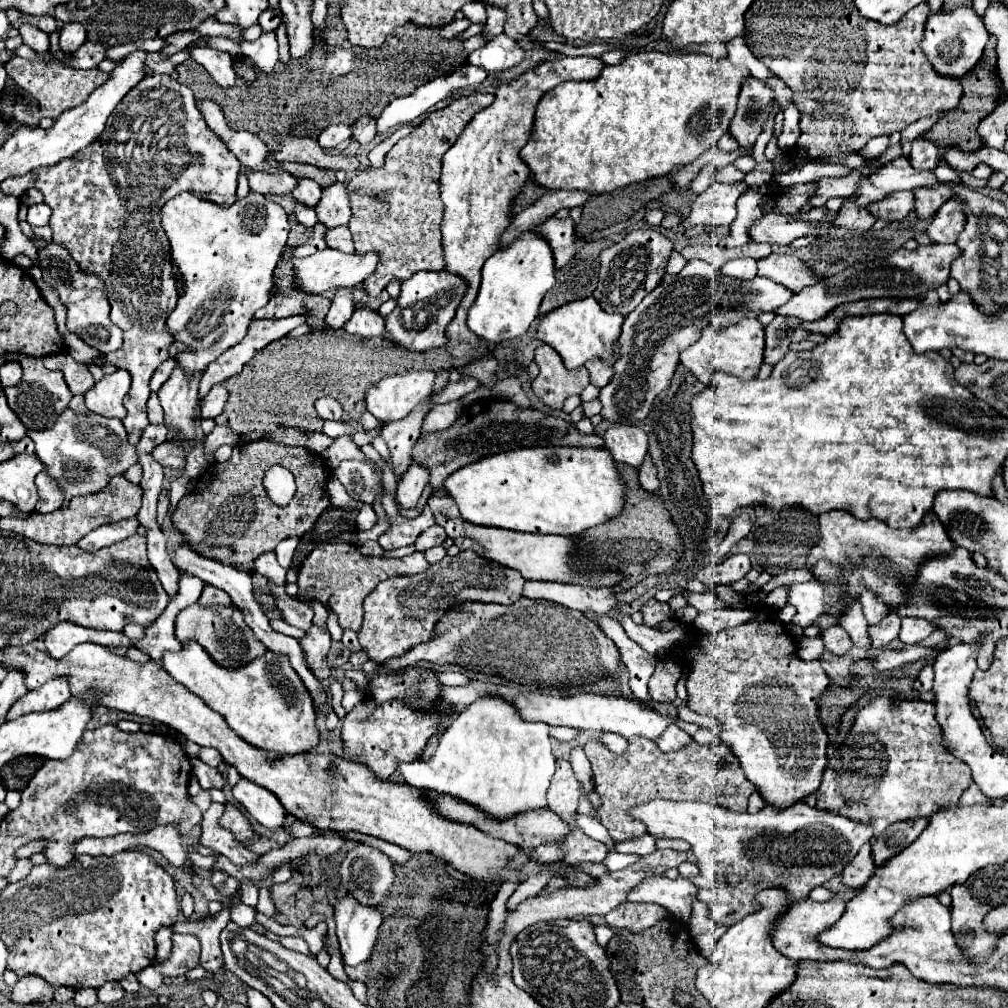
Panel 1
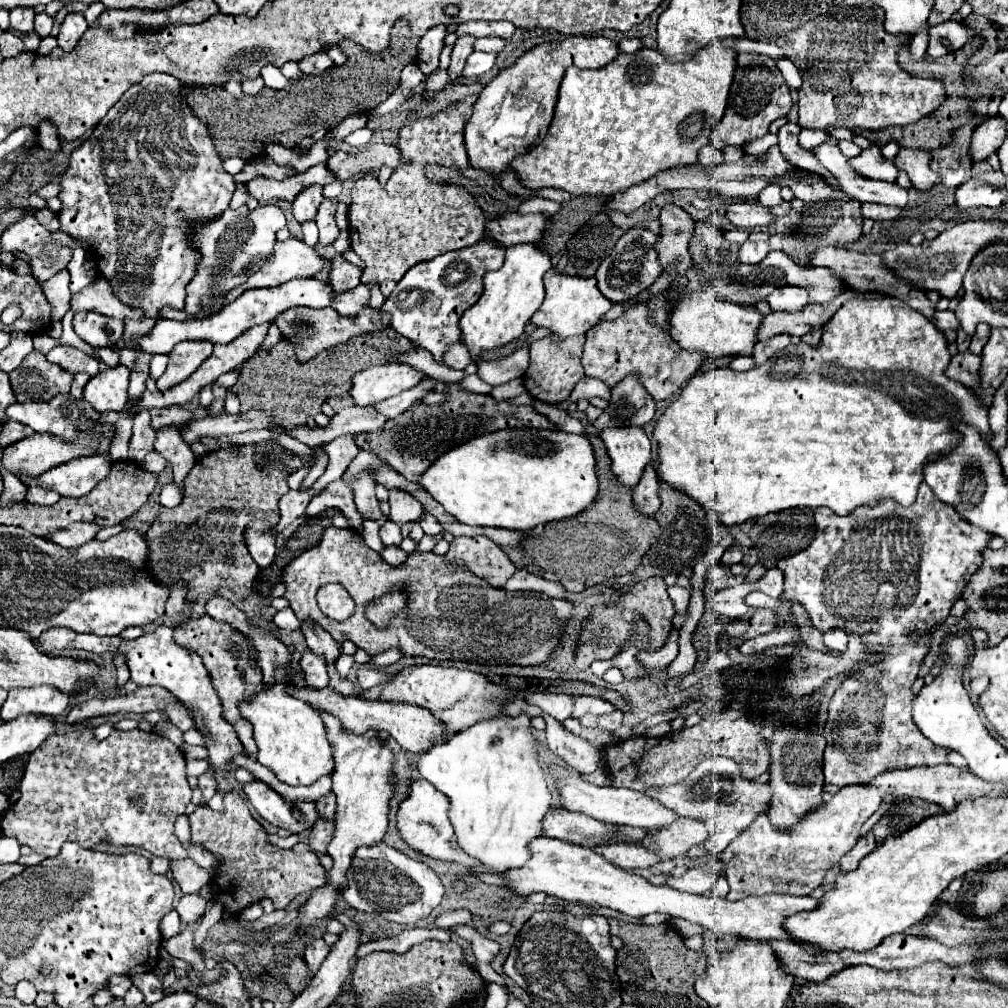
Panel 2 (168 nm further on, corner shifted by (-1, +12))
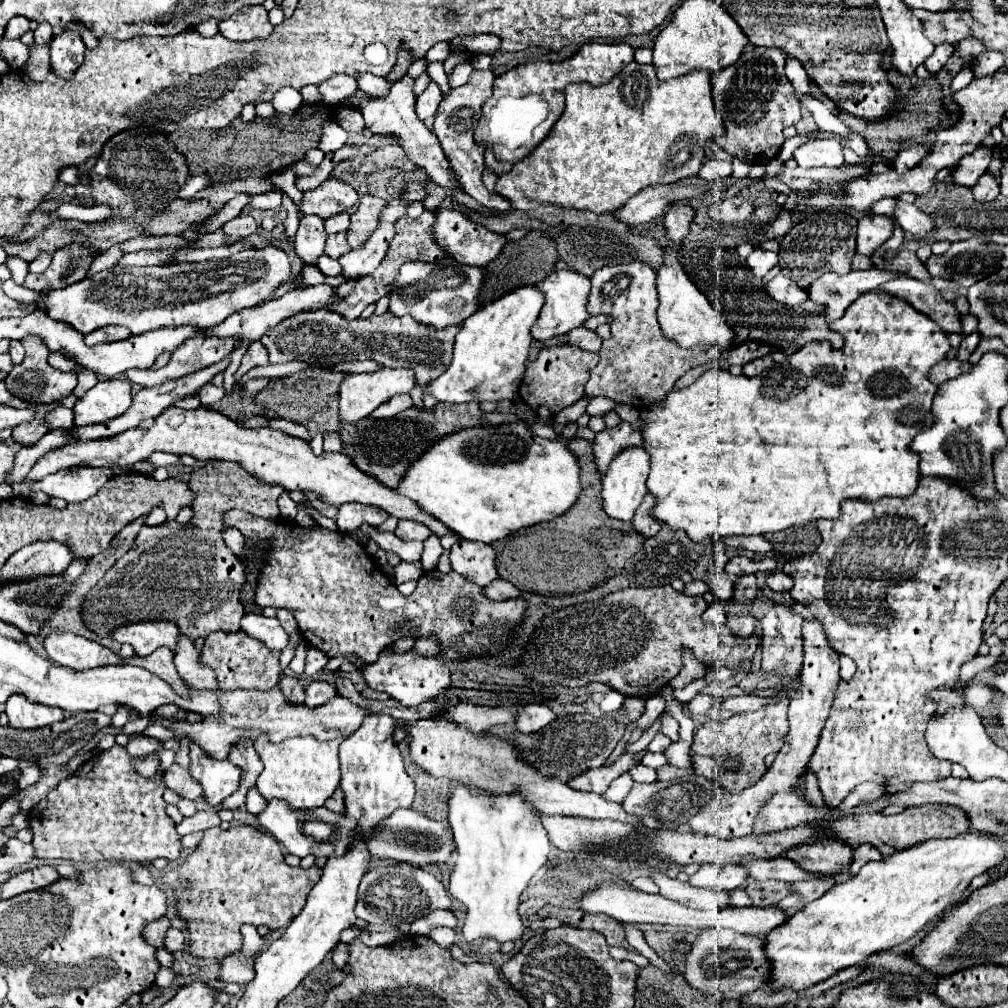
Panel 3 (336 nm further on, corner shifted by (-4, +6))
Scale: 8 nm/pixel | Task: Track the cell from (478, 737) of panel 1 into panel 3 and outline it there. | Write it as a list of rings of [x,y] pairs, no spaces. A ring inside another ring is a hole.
[[[458,784],[454,796],[450,798],[448,822],[454,832],[454,842],[458,846],[458,858],[450,876],[450,894],[458,902],[466,906],[466,920],[460,928],[460,934],[466,942],[474,942],[478,938],[492,938],[498,944],[516,942],[524,934],[524,924],[518,914],[520,894],[526,890],[530,878],[548,864],[550,842],[546,830],[540,824],[540,812],[534,810],[518,794],[470,794],[466,784]]]

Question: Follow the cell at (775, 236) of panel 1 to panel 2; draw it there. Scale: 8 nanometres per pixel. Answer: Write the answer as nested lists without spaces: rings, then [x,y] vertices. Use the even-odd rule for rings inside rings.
[[[749,202],[729,204],[725,208],[725,214],[733,226],[745,230],[751,230],[755,226],[769,226],[773,224],[773,220],[777,220],[777,216],[769,212],[769,208],[761,204],[749,204]]]

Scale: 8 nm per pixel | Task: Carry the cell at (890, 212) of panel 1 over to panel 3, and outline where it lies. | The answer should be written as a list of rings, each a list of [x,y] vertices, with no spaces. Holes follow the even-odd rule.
[[[868,214],[868,216],[860,218],[856,252],[862,256],[872,256],[892,236],[892,230],[894,230],[894,224],[888,216]]]

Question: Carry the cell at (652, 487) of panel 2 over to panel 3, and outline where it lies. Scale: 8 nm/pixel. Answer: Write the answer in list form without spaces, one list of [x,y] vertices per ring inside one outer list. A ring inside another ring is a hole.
[[[648,494],[648,496],[642,500],[642,504],[640,504],[640,508],[638,508],[636,516],[634,516],[634,522],[632,522],[634,530],[636,530],[638,534],[642,534],[644,538],[652,538],[652,536],[660,530],[660,524],[650,516],[650,508],[652,508],[652,506],[654,506],[654,498]]]

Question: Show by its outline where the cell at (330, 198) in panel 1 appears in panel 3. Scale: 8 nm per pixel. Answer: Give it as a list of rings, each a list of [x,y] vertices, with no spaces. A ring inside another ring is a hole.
[[[334,234],[334,236],[328,236],[326,240],[326,256],[330,258],[340,258],[342,254],[350,252],[350,244],[346,240],[346,234]]]

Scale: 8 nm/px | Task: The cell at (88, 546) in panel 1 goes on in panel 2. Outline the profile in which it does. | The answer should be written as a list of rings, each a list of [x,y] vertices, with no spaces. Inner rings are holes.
[[[73,522],[71,526],[61,528],[47,538],[57,542],[63,548],[77,548],[77,546],[83,546],[85,542],[93,540],[99,530],[101,530],[101,526],[95,522]]]

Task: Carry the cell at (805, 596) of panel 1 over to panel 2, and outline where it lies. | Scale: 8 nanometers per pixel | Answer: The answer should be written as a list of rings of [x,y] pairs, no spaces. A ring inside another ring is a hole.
[[[771,568],[771,570],[767,570],[767,574],[759,582],[755,582],[755,586],[757,586],[755,590],[761,590],[771,598],[779,598],[785,588],[783,586],[783,572],[779,572],[777,568]]]

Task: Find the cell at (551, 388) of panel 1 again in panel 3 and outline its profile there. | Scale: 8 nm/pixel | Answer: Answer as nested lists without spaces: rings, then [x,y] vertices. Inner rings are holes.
[[[578,346],[542,348],[538,358],[528,364],[518,394],[524,400],[524,404],[530,406],[538,416],[552,418],[584,396],[584,384],[588,382],[588,376],[592,368],[598,364],[598,360],[600,360],[598,354],[586,352]]]

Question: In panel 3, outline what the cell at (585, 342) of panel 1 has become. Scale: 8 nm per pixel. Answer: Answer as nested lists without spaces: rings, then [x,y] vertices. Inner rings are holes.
[[[554,270],[542,282],[538,282],[538,290],[544,294],[544,306],[536,324],[532,326],[532,338],[548,340],[560,334],[568,334],[572,328],[578,328],[586,322],[586,296],[590,292],[590,280],[574,270]]]

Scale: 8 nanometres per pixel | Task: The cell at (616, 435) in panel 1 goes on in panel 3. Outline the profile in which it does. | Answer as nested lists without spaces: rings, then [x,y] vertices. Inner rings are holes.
[[[626,448],[602,480],[602,508],[610,518],[632,522],[636,508],[646,496],[646,476],[650,470],[644,448]]]

